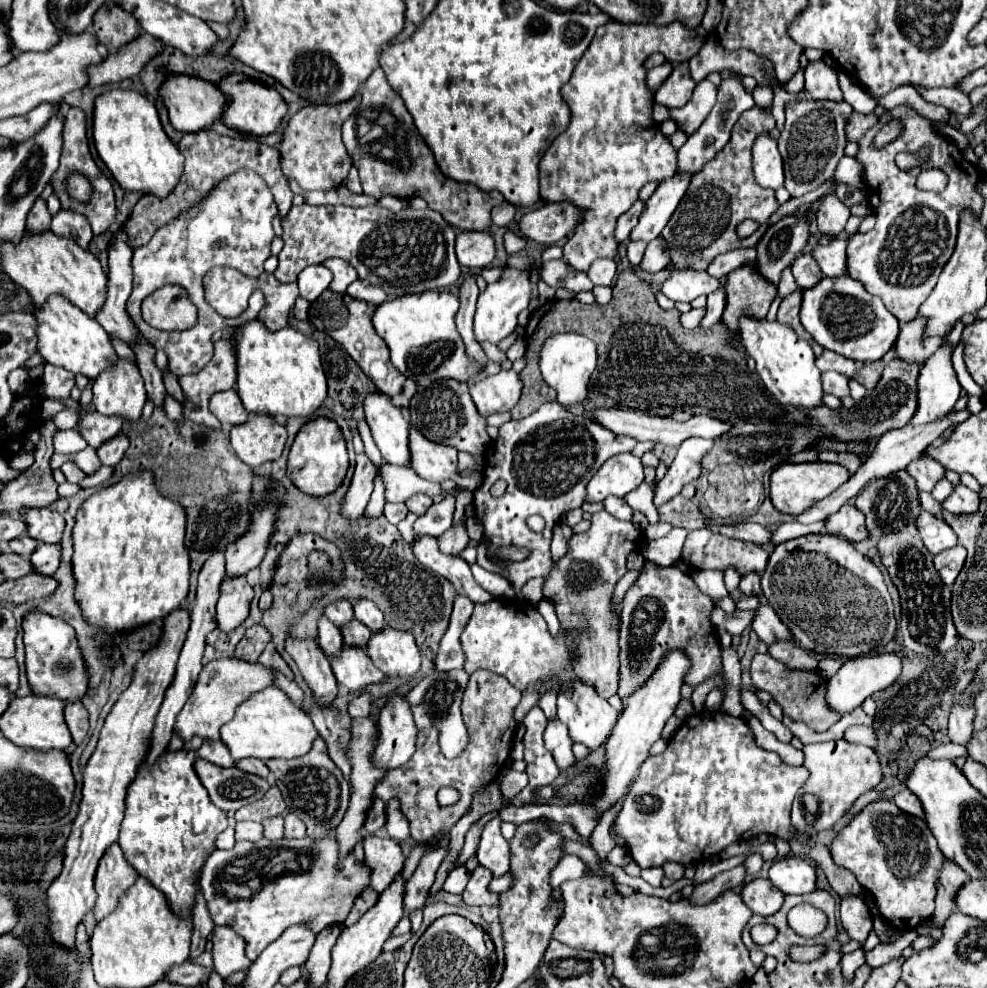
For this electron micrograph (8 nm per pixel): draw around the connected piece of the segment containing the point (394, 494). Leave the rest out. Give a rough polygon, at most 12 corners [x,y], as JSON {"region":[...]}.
{"region":[[379,466],[387,502],[405,502],[413,494],[455,496],[437,482],[419,478],[409,466]]}

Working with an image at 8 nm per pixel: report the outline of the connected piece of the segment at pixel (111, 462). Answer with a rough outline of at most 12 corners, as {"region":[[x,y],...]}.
{"region":[[125,434],[97,448],[101,464],[115,466],[129,448]]}

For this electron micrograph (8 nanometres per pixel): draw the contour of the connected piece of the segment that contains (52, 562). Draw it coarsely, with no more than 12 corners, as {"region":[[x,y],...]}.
{"region":[[41,544],[31,562],[39,574],[55,574],[59,544]]}

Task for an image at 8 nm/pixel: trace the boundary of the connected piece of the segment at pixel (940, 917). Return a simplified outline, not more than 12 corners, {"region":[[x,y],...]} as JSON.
{"region":[[945,858],[937,878],[935,914],[919,934],[941,936],[943,922],[955,912],[955,894],[969,876]]}

